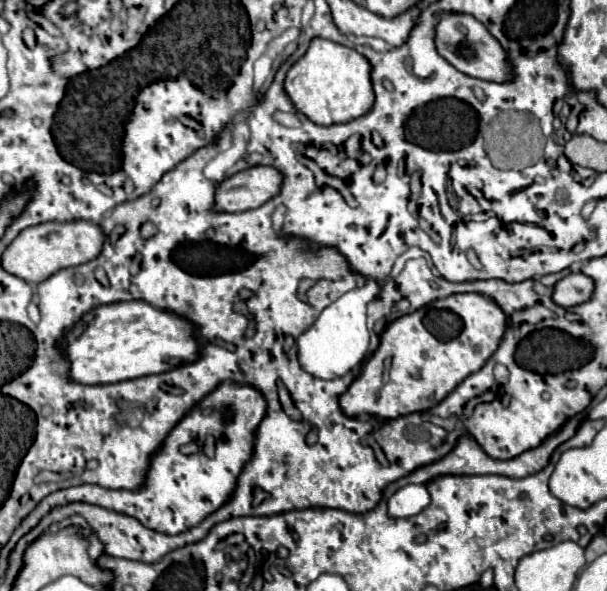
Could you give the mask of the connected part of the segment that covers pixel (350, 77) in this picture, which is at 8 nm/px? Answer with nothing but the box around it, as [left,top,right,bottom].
[285,37,375,125]

